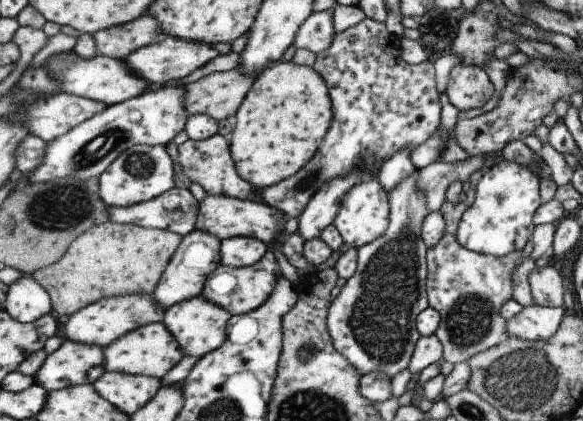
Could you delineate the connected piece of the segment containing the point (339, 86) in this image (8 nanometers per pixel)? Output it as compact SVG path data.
M366 17L355 26L338 32L331 48L316 55L313 68L325 77L331 89L335 119L314 159L294 176L264 188L261 193L264 202L278 208L286 216L300 217L307 205L311 203L311 199L322 186L326 185L327 181L352 170L378 172L384 163L397 154L399 149L410 144L418 147L440 129L443 107L441 95L436 89L434 62L426 60L422 63L408 63L401 56L401 48L394 48L392 41L394 39L387 22Z

